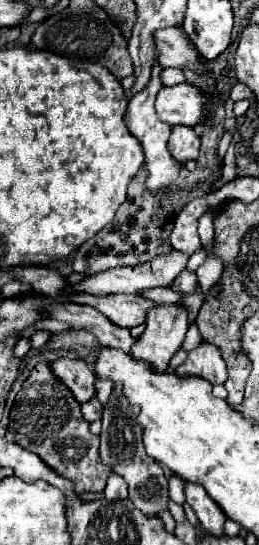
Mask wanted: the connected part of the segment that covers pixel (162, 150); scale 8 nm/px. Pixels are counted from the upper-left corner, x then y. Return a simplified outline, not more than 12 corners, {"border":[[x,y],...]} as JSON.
{"border":[[160,67],[130,99],[128,127],[144,149],[146,189],[158,193],[178,179],[168,153],[170,125],[154,111]]}

